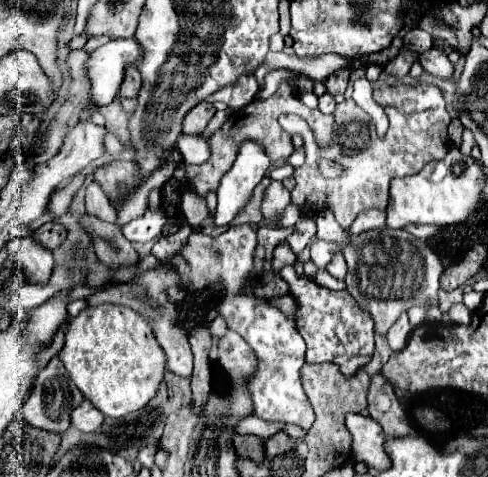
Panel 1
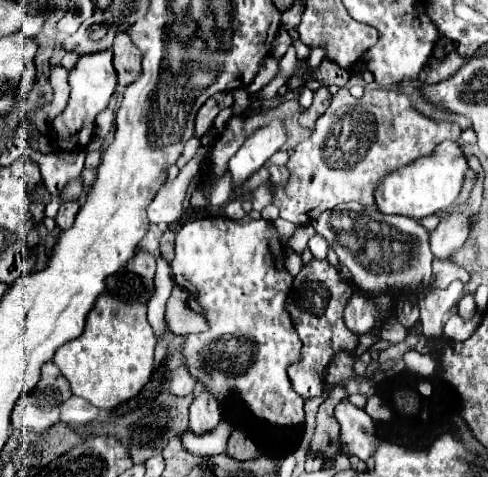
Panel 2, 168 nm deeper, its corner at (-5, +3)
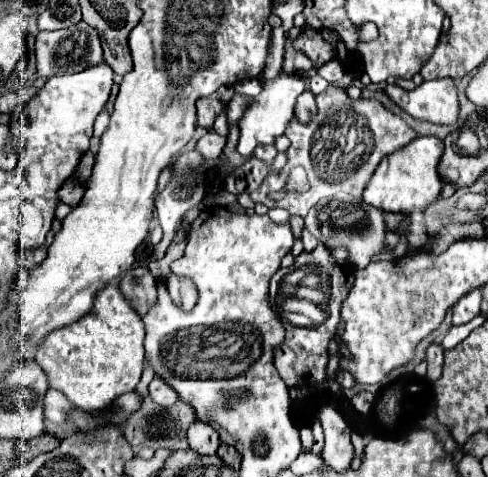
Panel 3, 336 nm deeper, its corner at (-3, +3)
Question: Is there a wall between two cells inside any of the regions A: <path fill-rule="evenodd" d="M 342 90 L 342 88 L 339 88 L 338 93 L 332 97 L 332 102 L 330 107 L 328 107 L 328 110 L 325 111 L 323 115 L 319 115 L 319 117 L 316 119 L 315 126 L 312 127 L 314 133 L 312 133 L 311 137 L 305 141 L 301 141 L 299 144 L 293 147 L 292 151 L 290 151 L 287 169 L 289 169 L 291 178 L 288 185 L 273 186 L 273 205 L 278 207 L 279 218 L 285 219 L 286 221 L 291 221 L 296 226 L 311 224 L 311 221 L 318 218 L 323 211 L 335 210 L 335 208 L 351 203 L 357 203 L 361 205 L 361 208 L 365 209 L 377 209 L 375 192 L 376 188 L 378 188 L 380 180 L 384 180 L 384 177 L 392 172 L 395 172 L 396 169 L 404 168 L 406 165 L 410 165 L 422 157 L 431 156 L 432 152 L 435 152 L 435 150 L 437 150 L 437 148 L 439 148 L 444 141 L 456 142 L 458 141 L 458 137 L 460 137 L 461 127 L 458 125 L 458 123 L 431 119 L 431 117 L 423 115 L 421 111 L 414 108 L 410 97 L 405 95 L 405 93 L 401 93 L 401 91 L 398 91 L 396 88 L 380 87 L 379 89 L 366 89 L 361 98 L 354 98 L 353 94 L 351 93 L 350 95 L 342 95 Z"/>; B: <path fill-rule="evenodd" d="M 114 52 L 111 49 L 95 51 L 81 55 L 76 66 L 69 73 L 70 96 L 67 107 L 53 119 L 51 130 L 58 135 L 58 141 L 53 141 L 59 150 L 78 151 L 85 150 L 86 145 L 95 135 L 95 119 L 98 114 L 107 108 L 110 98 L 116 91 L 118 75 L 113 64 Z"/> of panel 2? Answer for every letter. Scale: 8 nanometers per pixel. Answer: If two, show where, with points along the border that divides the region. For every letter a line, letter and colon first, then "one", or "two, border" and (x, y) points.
A: one
B: one

